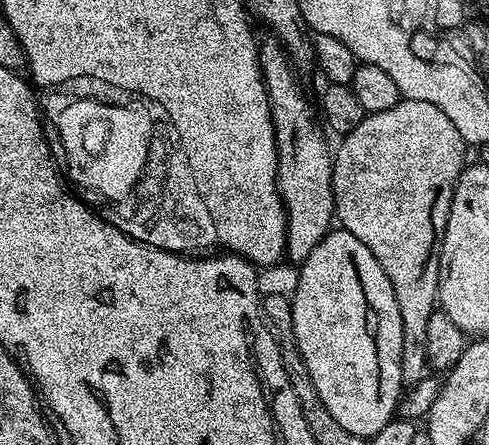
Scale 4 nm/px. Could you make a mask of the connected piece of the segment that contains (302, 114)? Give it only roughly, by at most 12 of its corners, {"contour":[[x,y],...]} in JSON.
{"contour":[[278,43],[260,47],[298,266],[333,228],[333,152]]}

